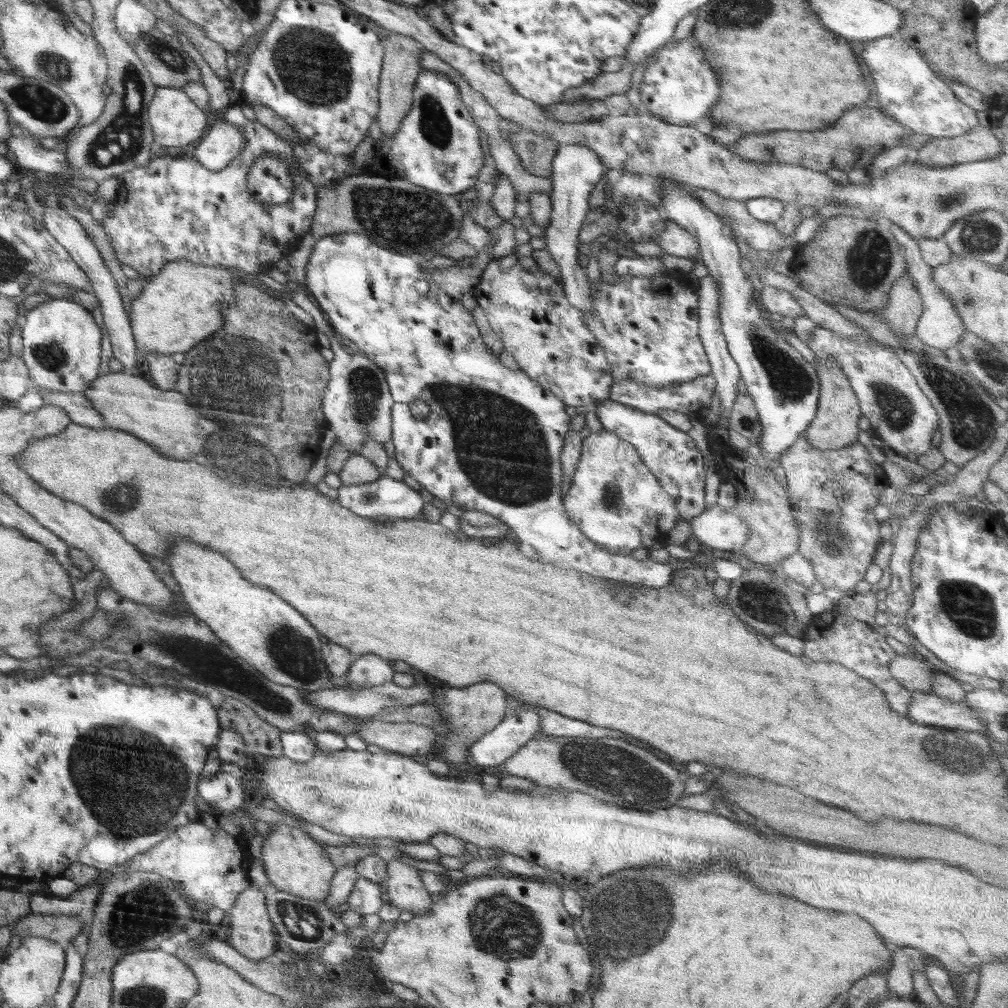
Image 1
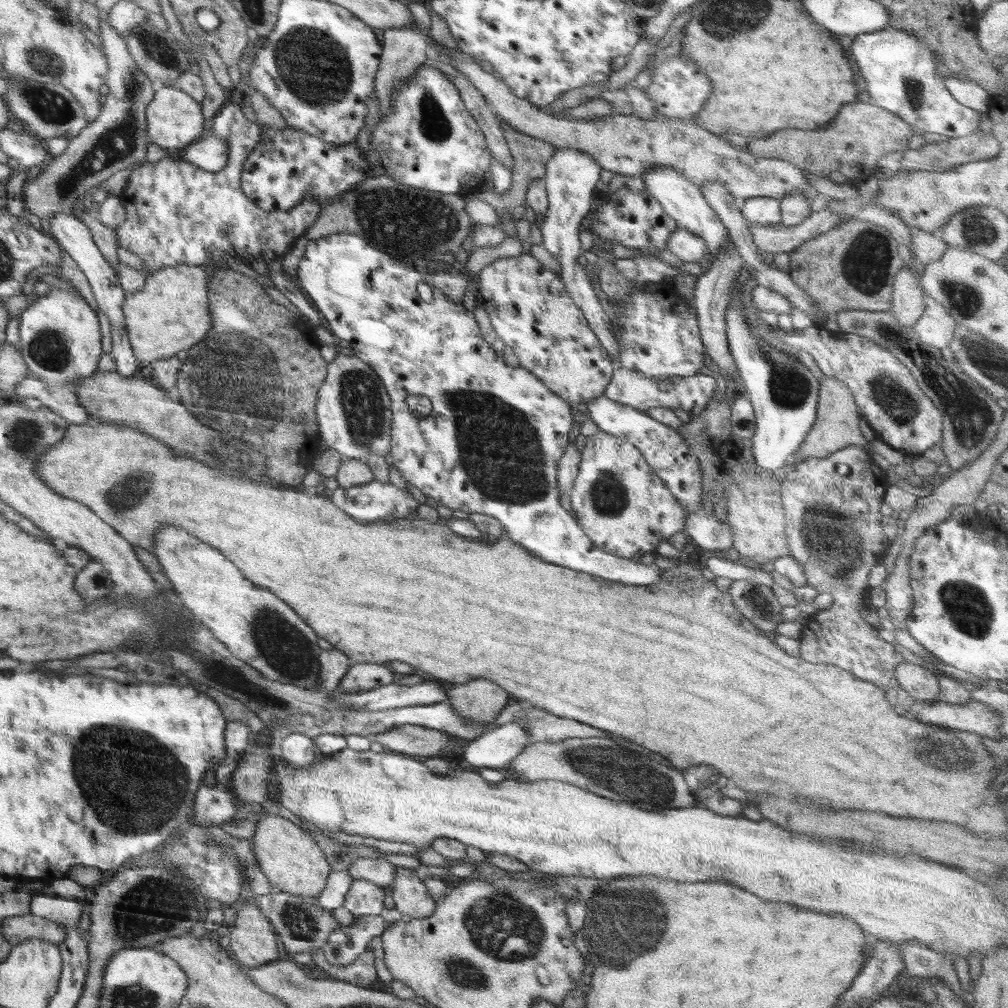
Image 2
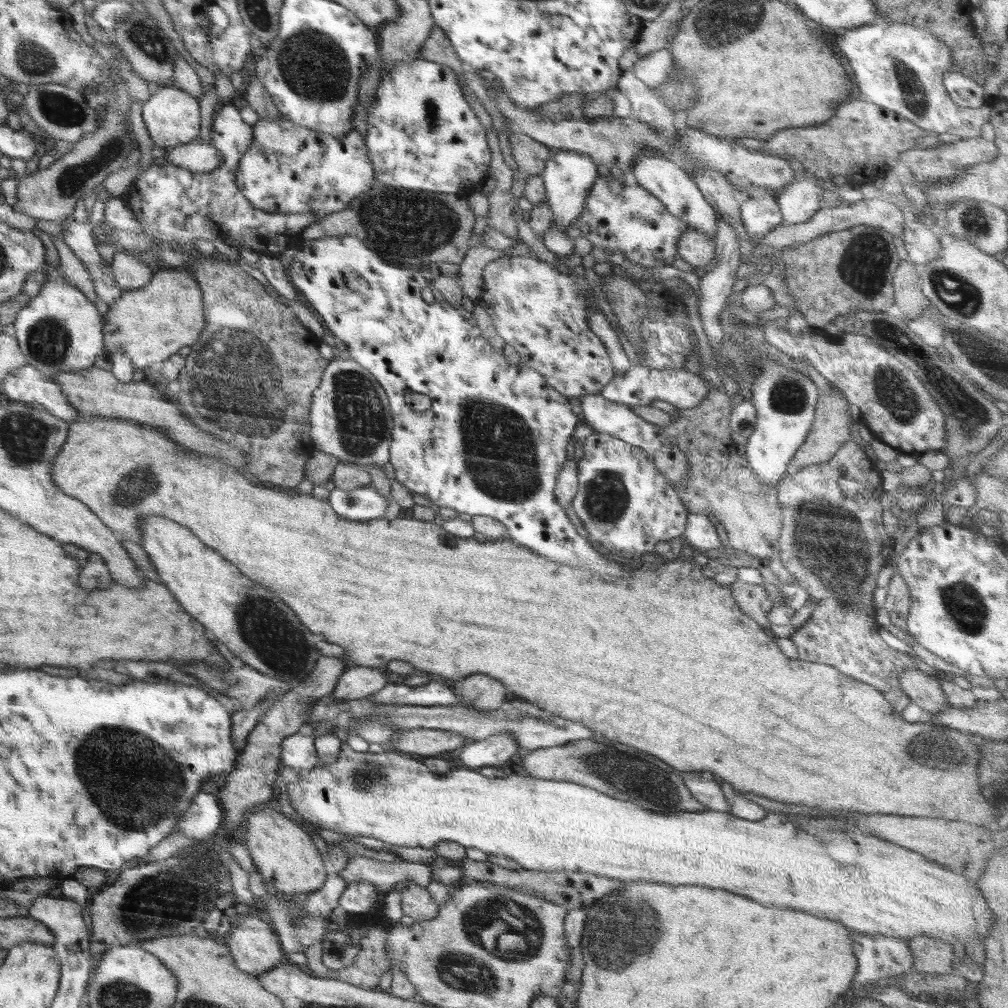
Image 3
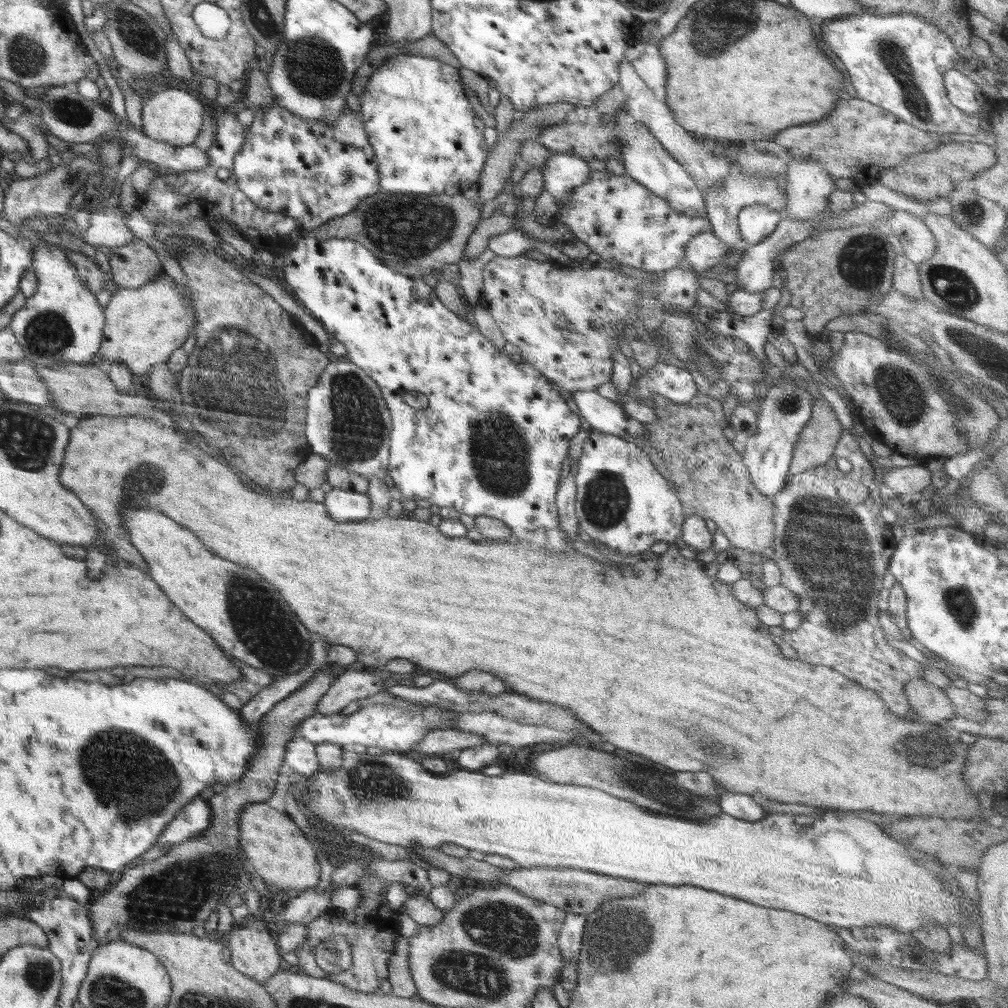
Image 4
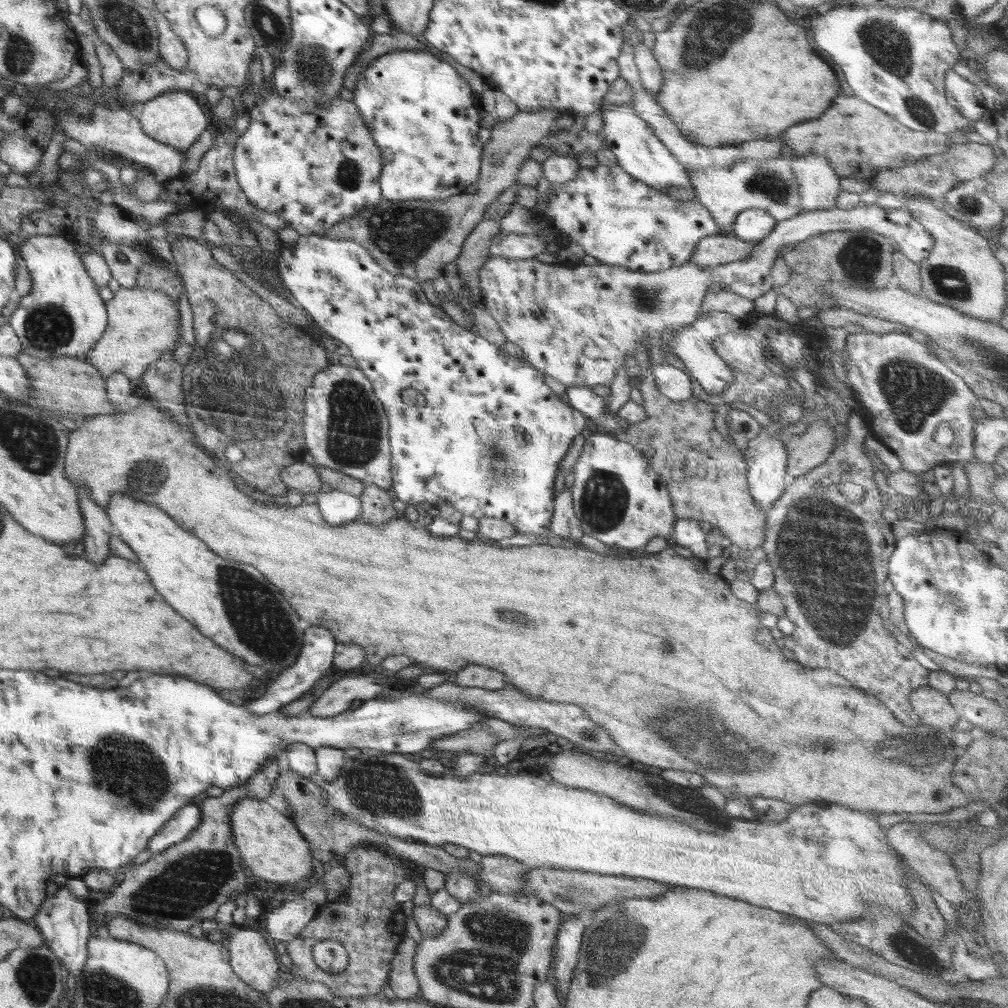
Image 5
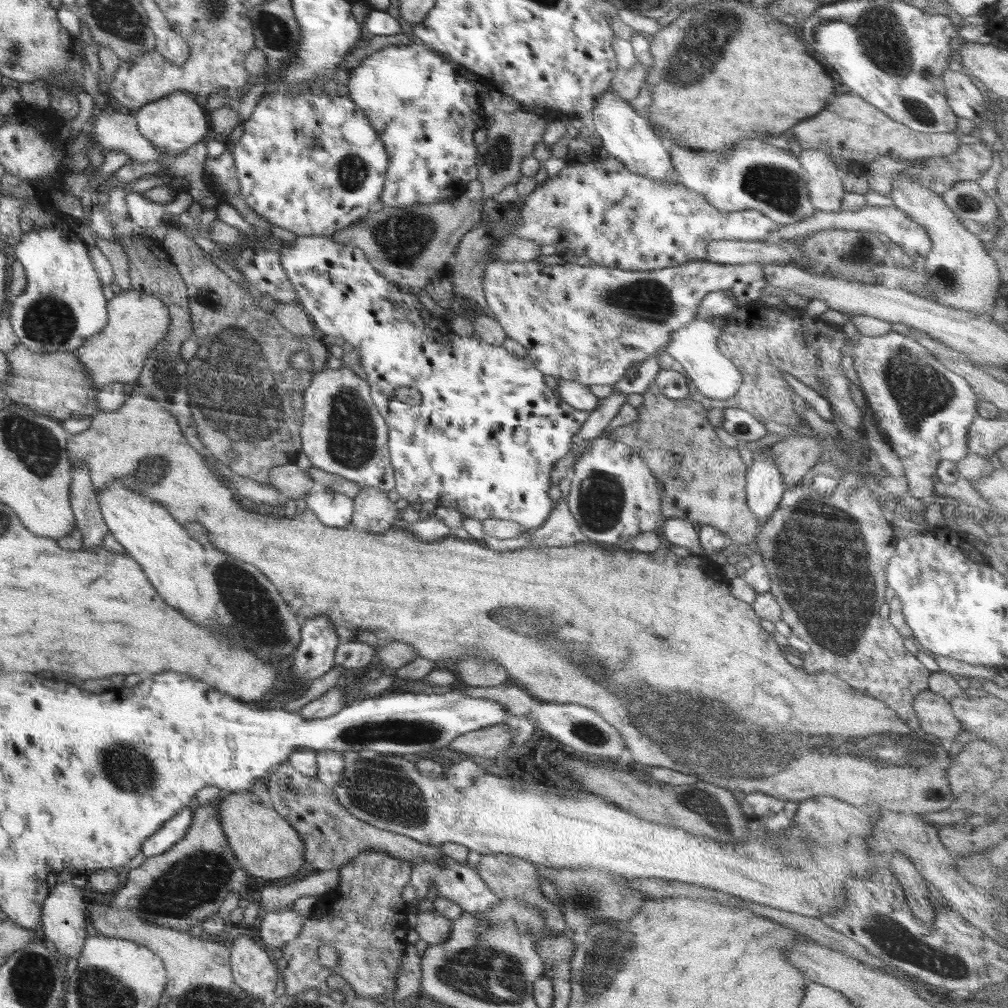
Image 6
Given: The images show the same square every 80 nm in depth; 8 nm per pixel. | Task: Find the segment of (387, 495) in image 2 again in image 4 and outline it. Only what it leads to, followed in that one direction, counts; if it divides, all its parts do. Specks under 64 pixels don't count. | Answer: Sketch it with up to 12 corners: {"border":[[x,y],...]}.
{"border":[[333,488],[322,505],[336,522],[372,518],[368,492]]}

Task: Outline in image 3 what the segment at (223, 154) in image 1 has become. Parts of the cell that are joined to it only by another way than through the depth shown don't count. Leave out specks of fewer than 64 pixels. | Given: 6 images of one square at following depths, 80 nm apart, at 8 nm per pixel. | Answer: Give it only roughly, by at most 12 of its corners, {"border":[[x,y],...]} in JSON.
{"border":[[199,139],[155,150],[156,160],[191,172],[212,172],[221,156]]}

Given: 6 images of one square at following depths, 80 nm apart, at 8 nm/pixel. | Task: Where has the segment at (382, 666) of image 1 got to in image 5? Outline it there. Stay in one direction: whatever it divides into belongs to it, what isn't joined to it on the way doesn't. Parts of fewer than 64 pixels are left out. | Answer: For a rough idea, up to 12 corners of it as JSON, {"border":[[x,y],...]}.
{"border":[[346,676],[333,681],[307,710],[332,717],[354,703],[379,698],[383,678]]}

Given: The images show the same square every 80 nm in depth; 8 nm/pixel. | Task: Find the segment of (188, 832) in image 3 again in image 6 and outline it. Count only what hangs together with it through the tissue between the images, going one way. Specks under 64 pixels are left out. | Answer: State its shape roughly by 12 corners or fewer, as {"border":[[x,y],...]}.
{"border":[[183,808],[164,823],[141,854],[159,856],[183,840],[193,812]]}

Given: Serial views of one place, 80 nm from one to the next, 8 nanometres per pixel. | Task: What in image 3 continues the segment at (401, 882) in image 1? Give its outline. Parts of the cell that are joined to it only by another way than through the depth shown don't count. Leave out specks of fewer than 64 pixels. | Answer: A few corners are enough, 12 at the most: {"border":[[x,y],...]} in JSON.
{"border":[[410,881],[399,887],[405,916],[432,921],[438,904],[426,887]]}

